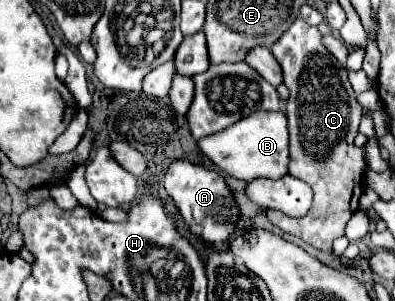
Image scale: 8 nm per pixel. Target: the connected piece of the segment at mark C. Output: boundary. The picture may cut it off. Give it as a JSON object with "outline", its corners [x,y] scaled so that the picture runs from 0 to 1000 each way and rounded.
{"outline":[[[767,66],[747,80],[686,153],[691,186],[716,226],[716,272],[737,299],[727,339],[737,538],[732,578],[772,598],[792,625],[792,684],[765,724],[739,724],[714,704],[673,694],[689,744],[727,777],[742,777],[808,831],[838,831],[838,804],[873,777],[873,744],[904,691],[919,645],[919,498],[894,478],[914,405],[899,306],[878,266],[868,219],[818,159],[813,106]]]}

